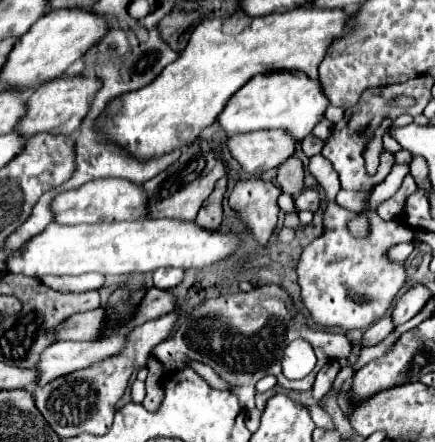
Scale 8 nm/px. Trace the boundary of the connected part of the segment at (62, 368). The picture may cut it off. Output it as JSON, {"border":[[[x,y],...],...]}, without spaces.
{"border":[[[110,337],[110,341],[62,341],[52,343],[46,347],[40,355],[40,361],[36,363],[38,377],[34,381],[36,387],[44,387],[56,377],[64,377],[72,371],[84,369],[92,363],[98,363],[114,353],[118,353],[124,345],[124,337]]]}

